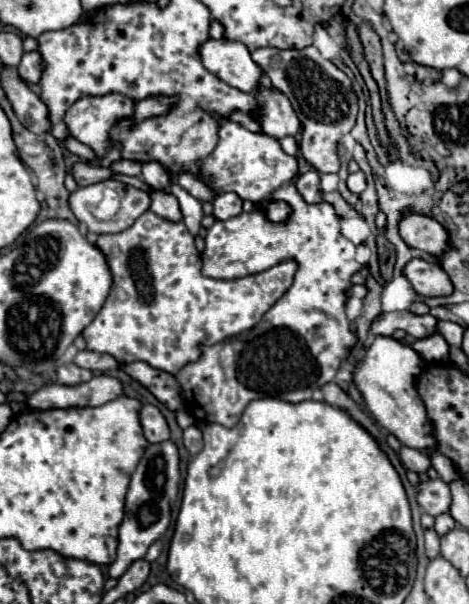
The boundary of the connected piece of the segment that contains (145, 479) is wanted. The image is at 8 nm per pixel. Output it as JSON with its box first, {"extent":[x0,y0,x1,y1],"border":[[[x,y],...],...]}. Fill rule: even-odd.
{"extent":[108,441,180,579],"border":[[[162,441],[162,443],[154,443],[144,451],[142,461],[138,463],[130,487],[128,487],[128,495],[126,495],[126,517],[120,525],[120,545],[118,545],[118,557],[116,561],[110,565],[108,575],[118,579],[122,577],[122,573],[126,573],[126,569],[142,559],[148,551],[148,547],[158,541],[168,525],[170,525],[170,505],[172,501],[178,497],[178,485],[180,485],[180,455],[178,455],[178,447],[172,441]]]}

